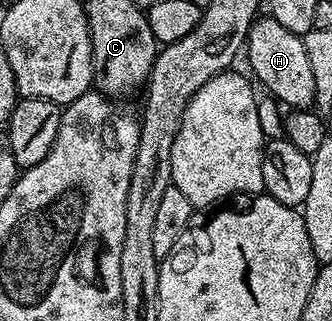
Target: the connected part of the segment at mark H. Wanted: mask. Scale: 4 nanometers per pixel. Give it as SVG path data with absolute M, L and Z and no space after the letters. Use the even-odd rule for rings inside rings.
M270 17L256 18L247 35L245 59L247 55L247 63L252 71L250 74L257 83L259 78L258 86L263 86L270 98L287 109L307 109L315 102L313 68L309 63L309 53L306 52L303 38L302 35L289 33L289 29L281 25L281 21Z

